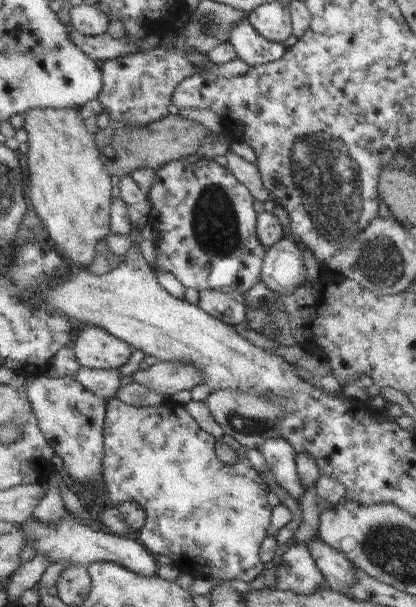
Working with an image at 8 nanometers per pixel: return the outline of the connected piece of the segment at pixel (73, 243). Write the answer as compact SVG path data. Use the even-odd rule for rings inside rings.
M37 108L26 111L23 115L24 129L28 132L28 153L26 154L29 172L29 196L35 212L39 215L45 228L47 238L60 248L74 267L88 268L98 254L96 244L103 238L114 235L111 224L112 178L103 163L100 149L97 147L96 135L86 130L84 118L77 108L53 109Z

